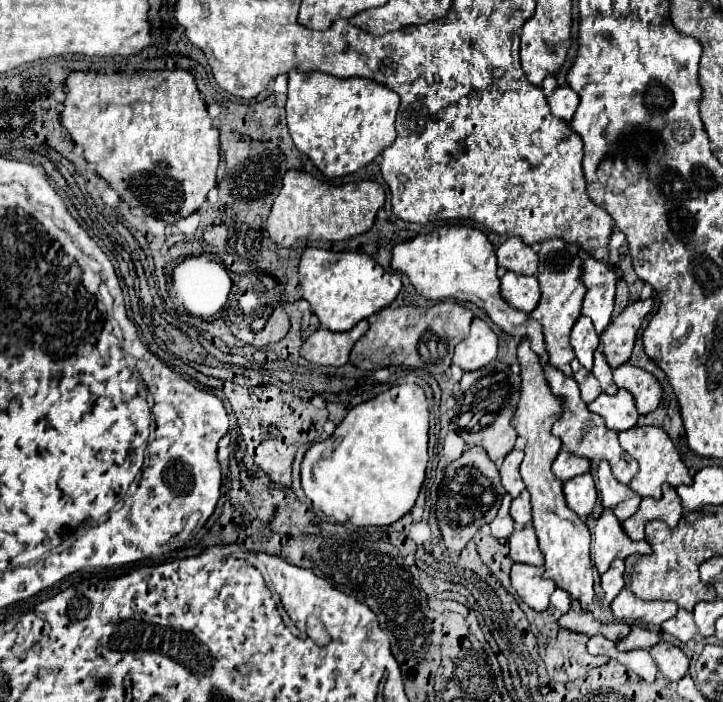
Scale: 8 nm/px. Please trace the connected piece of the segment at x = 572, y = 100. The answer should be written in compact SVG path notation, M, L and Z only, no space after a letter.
M561 86L547 98L547 102L549 102L549 106L557 118L571 122L573 112L579 106L579 96L569 86Z

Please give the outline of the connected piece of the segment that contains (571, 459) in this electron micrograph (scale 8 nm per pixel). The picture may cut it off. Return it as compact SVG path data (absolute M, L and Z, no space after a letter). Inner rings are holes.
M561 450L559 456L555 458L553 462L553 474L561 480L561 482L567 482L569 478L575 478L575 476L581 476L589 472L589 460L587 458L579 458L579 456L573 456L569 454L567 450Z

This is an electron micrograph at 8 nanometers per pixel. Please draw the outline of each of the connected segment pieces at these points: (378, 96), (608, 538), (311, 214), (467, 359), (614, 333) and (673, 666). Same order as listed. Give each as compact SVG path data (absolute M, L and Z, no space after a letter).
M293 70L289 72L289 94L285 110L287 110L287 128L297 150L307 154L311 162L327 178L335 178L361 170L395 140L395 116L399 110L399 94L367 78L335 78L323 72Z
M603 510L599 516L595 528L593 528L593 548L591 548L591 560L597 566L599 574L607 572L609 564L615 558L627 558L631 554L649 554L651 546L641 540L633 542L617 522L613 510Z
M287 170L283 176L283 188L273 200L265 228L269 238L279 246L293 246L299 240L347 240L373 226L375 214L383 202L385 190L377 182L363 180L359 184L329 186L313 178L309 172Z
M473 318L469 336L455 346L453 364L469 372L469 370L479 370L491 364L495 358L497 358L495 332L481 318Z
M653 298L629 304L601 334L603 354L611 368L617 368L629 360L637 330L641 328L641 322L651 312L651 308L653 308Z
M659 642L649 650L653 656L659 672L669 680L669 682L679 682L687 670L689 670L689 658L673 644L669 642Z

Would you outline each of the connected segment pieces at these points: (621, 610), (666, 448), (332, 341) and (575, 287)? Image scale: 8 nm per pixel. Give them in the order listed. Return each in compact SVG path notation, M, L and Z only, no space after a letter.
M621 590L619 596L611 602L611 610L617 622L625 622L631 626L659 626L677 612L677 604L645 602L637 598L631 590Z
M645 426L645 428L631 428L631 430L625 430L625 432L619 432L619 442L621 442L621 448L633 458L637 460L639 464L639 472L637 476L633 478L633 482L629 484L629 488L633 492L637 492L641 498L655 498L659 500L661 498L661 486L665 482L669 482L673 488L681 486L681 484L691 484L693 478L689 476L687 472L687 466L681 462L671 438L661 430L661 428L651 428L651 426Z
M361 320L351 330L345 332L329 332L325 328L317 328L301 346L301 356L319 366L343 366L349 362L351 346L367 332L367 320Z
M551 238L551 240L541 242L539 270L537 270L537 280L541 286L541 300L537 308L531 312L531 318L535 318L543 326L549 364L561 370L565 376L573 376L570 364L575 354L569 344L569 332L581 314L581 300L585 296L585 286L579 280L581 258L577 254L579 254L579 246L563 242L561 238Z

